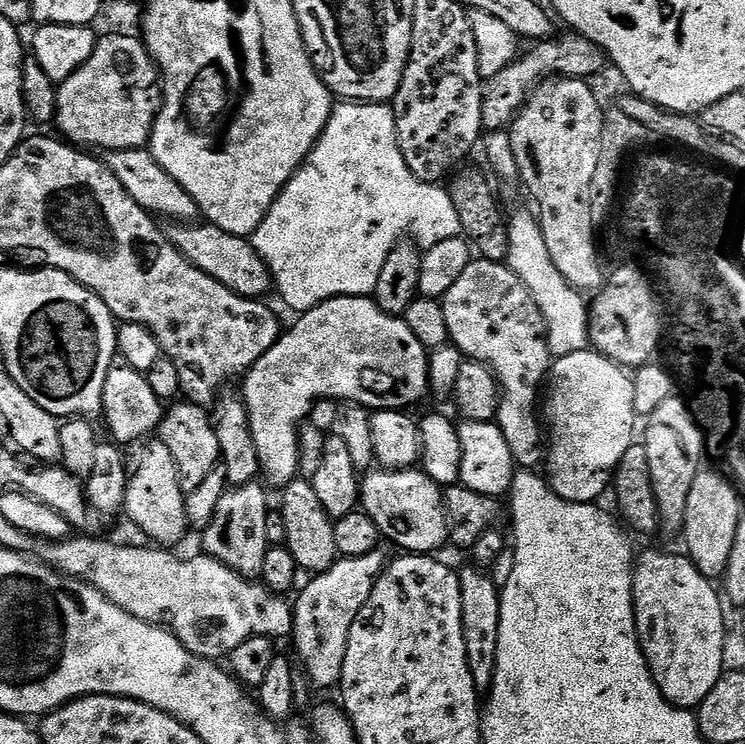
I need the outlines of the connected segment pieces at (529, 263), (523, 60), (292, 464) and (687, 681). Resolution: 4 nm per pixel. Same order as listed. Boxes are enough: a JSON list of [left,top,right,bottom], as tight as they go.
[[508,209,590,357],[482,32,608,131],[242,296,430,486],[630,552,726,709]]

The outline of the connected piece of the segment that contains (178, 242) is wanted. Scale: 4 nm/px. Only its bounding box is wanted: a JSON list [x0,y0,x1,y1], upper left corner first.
[166,222,273,301]

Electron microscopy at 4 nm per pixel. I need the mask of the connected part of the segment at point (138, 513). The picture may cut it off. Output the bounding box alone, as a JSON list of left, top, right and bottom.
[122,439,190,546]

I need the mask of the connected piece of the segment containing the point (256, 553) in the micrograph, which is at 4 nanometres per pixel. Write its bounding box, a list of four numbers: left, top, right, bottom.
[202,482,270,581]

